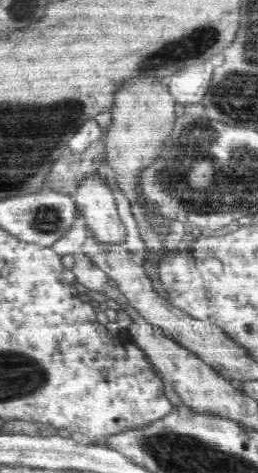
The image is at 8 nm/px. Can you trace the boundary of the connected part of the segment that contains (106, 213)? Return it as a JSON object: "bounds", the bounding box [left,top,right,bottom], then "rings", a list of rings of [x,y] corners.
{"bounds":[71,173,127,244],"rings":[[[88,173],[71,194],[83,222],[100,244],[124,244],[127,229],[118,215],[112,188],[100,176]]]}

